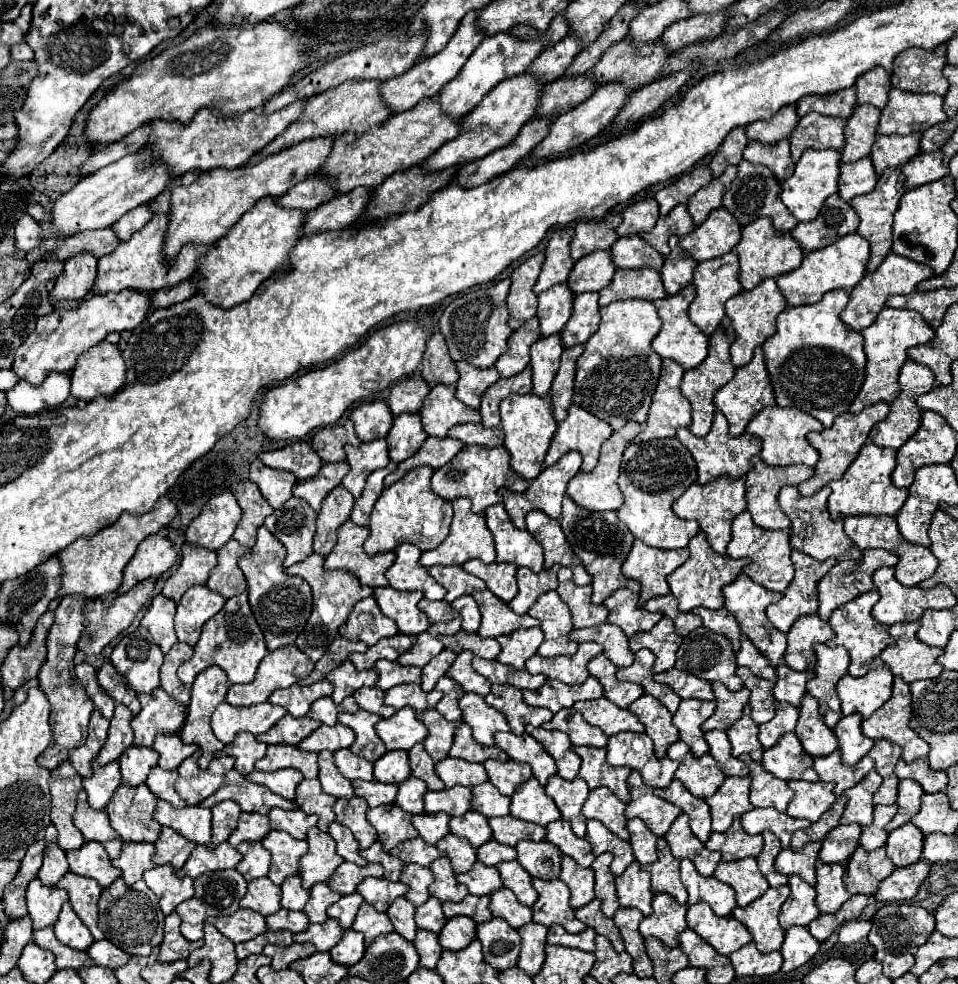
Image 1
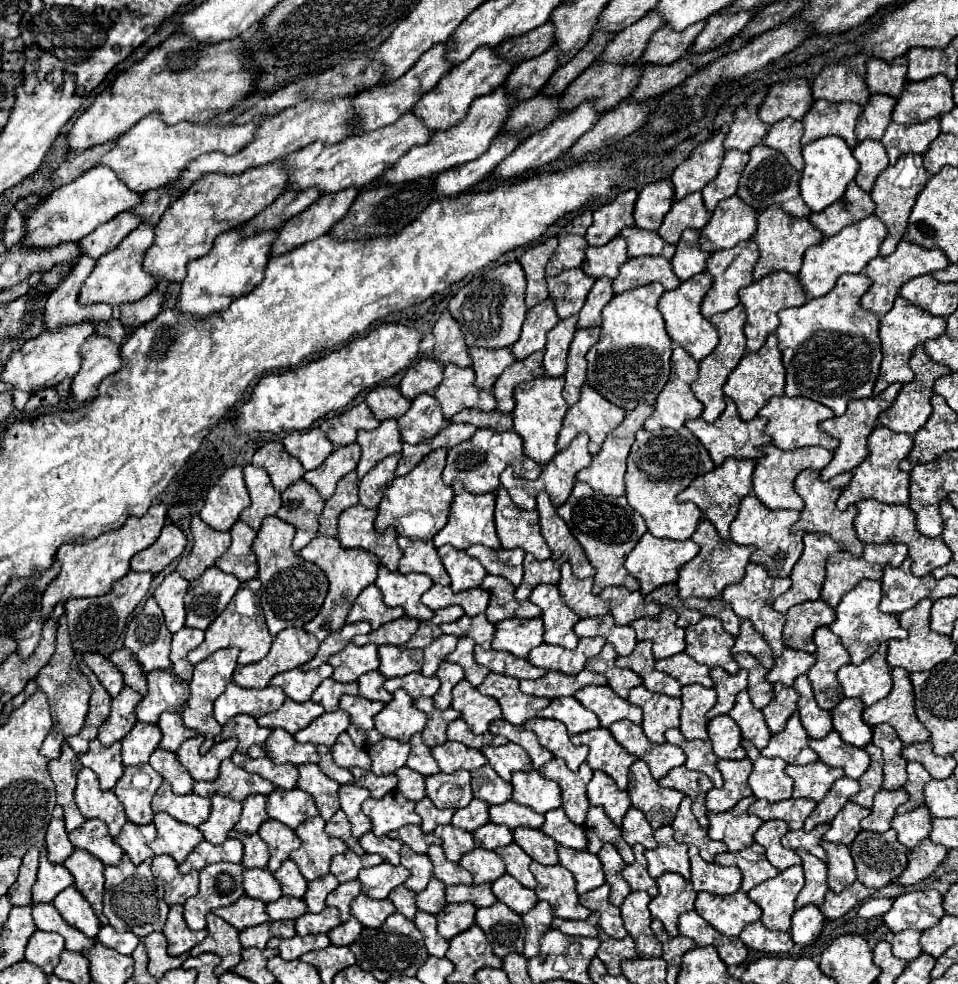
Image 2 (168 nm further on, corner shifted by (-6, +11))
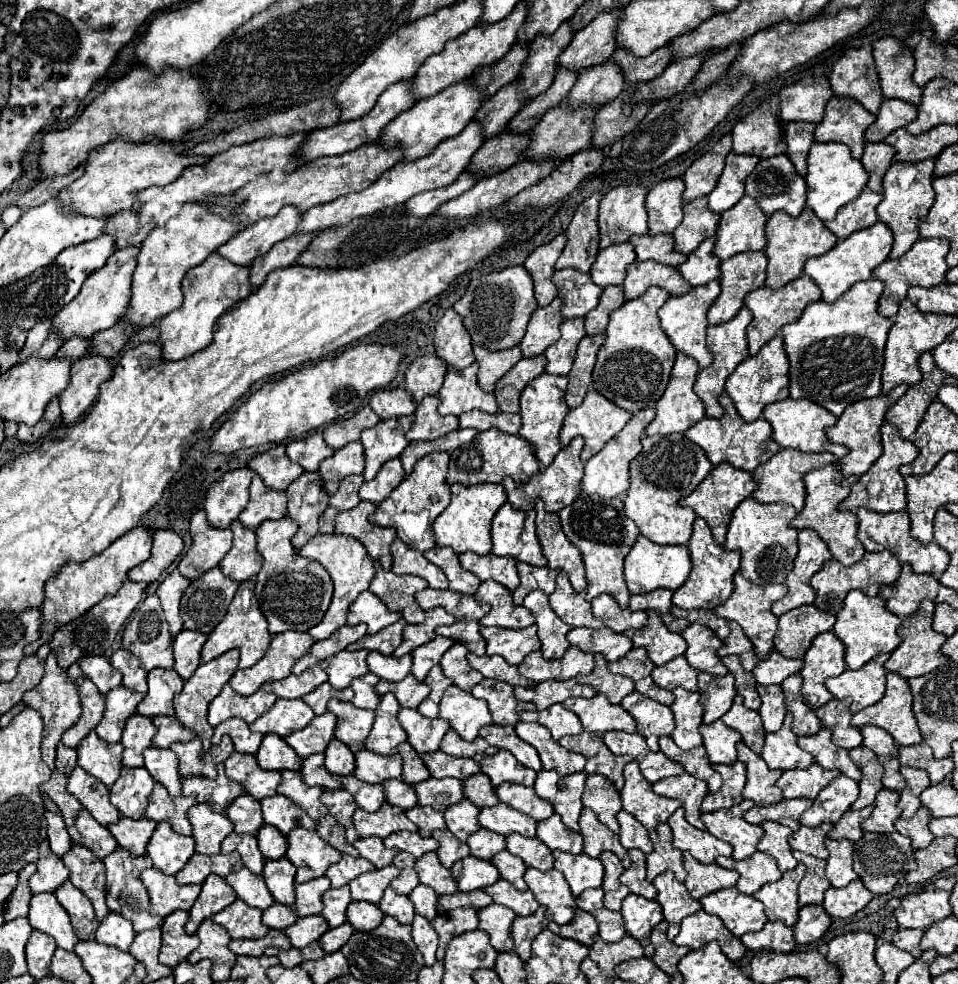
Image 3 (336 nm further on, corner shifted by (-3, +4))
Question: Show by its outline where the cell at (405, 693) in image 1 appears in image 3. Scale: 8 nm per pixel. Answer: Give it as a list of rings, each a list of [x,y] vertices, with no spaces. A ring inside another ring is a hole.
[[[407,675],[405,679],[395,681],[395,683],[381,679],[381,681],[375,685],[375,693],[377,693],[377,695],[383,695],[383,693],[387,693],[387,691],[391,691],[391,693],[397,697],[397,701],[399,701],[401,707],[417,709],[417,705],[429,695],[431,689],[429,689],[425,683],[417,681],[413,675]]]

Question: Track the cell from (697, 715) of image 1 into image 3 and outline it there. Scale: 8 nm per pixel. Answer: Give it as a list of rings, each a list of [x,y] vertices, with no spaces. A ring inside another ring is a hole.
[[[681,687],[671,691],[675,695],[675,701],[671,705],[671,711],[675,715],[675,731],[673,731],[673,741],[681,749],[693,749],[699,747],[701,735],[699,735],[699,725],[701,725],[701,703],[697,693],[689,693]]]

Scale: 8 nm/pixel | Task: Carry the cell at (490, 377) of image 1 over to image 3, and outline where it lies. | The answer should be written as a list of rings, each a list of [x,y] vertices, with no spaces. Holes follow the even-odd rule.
[[[475,345],[473,353],[479,365],[479,373],[477,373],[479,385],[487,393],[491,393],[495,389],[495,383],[523,357],[519,345],[505,351],[489,351],[487,347]]]

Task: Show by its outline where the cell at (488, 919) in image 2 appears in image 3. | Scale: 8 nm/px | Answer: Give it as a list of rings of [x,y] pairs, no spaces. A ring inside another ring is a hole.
[[[493,903],[477,911],[477,917],[479,917],[479,929],[489,935],[495,951],[503,953],[515,949],[511,935],[511,921],[515,919],[513,911],[509,911],[505,905]]]

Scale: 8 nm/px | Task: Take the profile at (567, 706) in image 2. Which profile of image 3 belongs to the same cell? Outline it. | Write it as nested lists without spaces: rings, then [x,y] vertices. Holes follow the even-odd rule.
[[[559,703],[551,705],[545,711],[523,711],[523,713],[519,713],[519,719],[541,723],[543,727],[547,727],[551,731],[555,741],[559,741],[565,735],[577,735],[583,731],[577,715]]]

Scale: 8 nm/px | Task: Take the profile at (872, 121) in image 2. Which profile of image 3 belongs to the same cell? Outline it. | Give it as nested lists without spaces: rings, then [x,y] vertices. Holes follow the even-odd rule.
[[[885,99],[885,103],[881,105],[881,111],[877,113],[875,123],[867,127],[865,139],[871,143],[883,141],[891,131],[905,127],[915,117],[917,117],[915,105],[901,101],[901,99]]]

